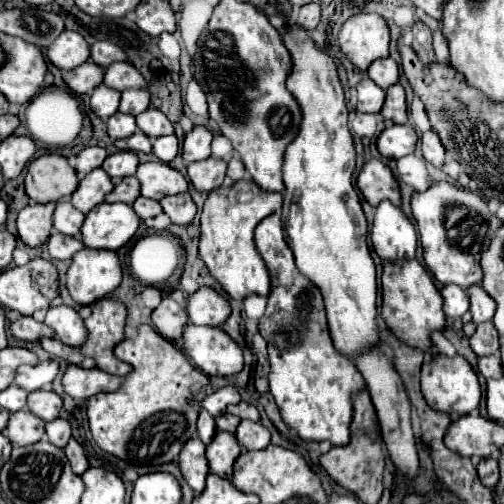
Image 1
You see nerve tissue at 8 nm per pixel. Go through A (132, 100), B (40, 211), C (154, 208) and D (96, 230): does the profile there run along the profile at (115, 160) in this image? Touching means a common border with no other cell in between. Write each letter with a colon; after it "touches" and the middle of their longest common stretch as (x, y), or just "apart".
A: apart
B: apart
C: apart
D: apart

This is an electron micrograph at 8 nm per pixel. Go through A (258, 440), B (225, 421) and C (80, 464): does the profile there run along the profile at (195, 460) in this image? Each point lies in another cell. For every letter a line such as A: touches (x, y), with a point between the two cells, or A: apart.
A: apart
B: apart
C: apart

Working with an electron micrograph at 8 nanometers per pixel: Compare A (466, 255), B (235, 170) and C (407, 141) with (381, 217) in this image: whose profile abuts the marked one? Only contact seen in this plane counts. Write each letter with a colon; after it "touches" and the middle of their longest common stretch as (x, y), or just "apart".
A: touches (417, 233)
B: apart
C: apart

